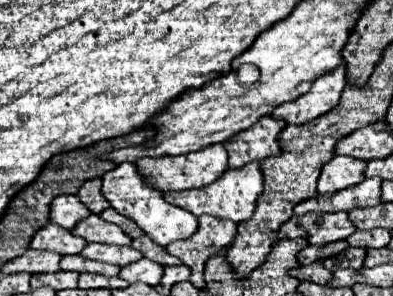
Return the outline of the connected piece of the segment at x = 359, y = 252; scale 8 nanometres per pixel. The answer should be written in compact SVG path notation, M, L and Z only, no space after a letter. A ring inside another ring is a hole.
M348 247L343 254L347 262L345 264L348 267L354 267L354 269L360 269L362 263L364 263L364 257L366 257L366 249L362 247Z

